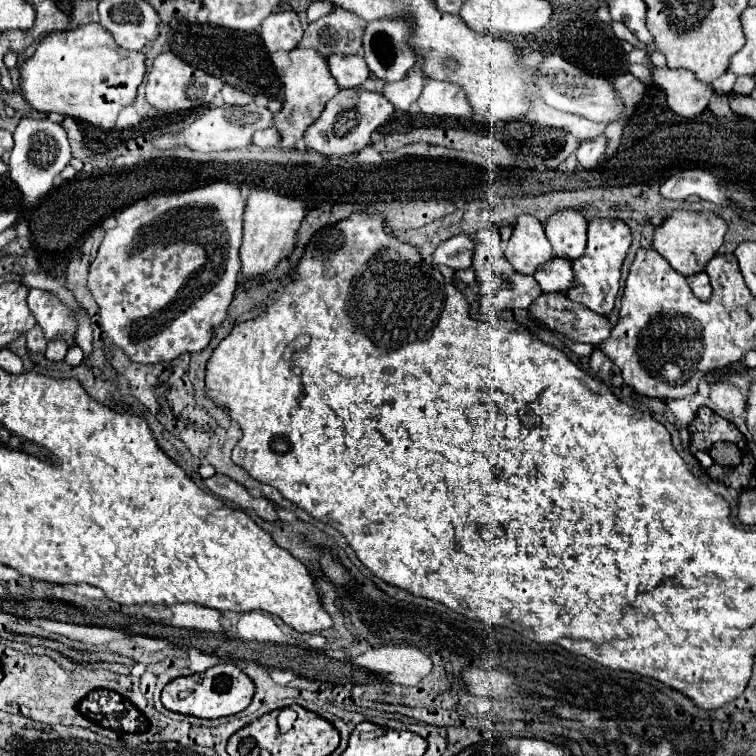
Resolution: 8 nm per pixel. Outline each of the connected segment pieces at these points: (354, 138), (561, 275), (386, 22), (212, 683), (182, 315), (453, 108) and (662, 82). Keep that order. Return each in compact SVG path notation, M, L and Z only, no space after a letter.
M341 88L335 98L329 100L319 120L307 130L307 148L323 156L347 156L371 142L371 134L385 124L393 114L393 104L381 94L365 88Z
M551 258L547 264L541 264L535 272L535 280L543 292L563 292L571 286L571 262L563 258Z
M381 18L381 20L371 20L365 26L363 32L363 54L365 54L365 62L369 66L369 70L387 80L387 82L397 82L403 80L407 70L413 66L415 62L415 54L411 54L411 22L405 18Z
M233 662L217 664L205 672L191 674L191 676L181 676L171 680L163 692L161 692L161 702L165 708L173 712L181 712L187 716L199 716L199 718L221 718L221 716L231 716L249 706L255 694L255 684L253 680Z
M213 182L203 188L195 188L189 192L177 192L177 194L153 194L147 200L139 200L131 204L131 208L125 208L111 230L107 230L99 252L95 260L89 266L89 278L87 278L87 290L95 298L99 306L99 324L103 332L113 340L115 346L119 346L133 362L141 364L155 364L163 360L173 360L183 352L199 352L203 350L213 334L213 328L221 324L227 316L227 306L233 300L233 292L237 288L239 276L241 276L241 260L239 260L239 246L241 246L241 222L243 222L243 208L245 198L241 196L241 190L235 182Z
M427 78L427 84L417 100L421 112L433 116L471 116L471 104L459 84Z
M653 68L653 80L667 92L669 108L685 118L701 114L713 96L713 86L699 84L699 80L687 70Z

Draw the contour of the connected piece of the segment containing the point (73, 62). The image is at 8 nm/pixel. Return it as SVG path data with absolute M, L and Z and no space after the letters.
M101 24L47 34L35 54L19 68L21 94L39 112L57 112L101 128L113 128L121 108L133 104L145 76L145 54L115 44Z

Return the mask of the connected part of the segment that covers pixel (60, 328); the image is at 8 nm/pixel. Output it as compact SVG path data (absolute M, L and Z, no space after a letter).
M31 288L27 302L29 302L29 308L31 308L37 324L43 328L47 340L51 340L55 336L63 336L67 340L67 344L75 342L75 338L73 338L75 322L71 320L71 312L63 302L59 302L59 298L55 294Z

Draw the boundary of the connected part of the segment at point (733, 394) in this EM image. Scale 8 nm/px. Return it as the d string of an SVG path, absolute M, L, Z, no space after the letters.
M727 382L711 384L709 398L723 412L729 412L729 414L735 414L735 416L741 416L745 412L745 396L733 384L727 384Z

